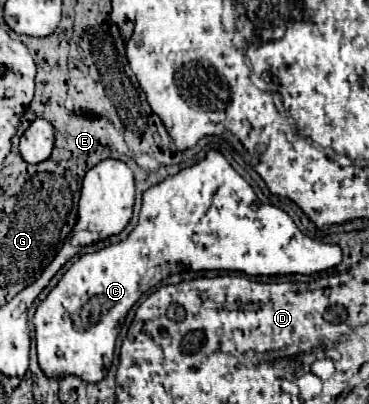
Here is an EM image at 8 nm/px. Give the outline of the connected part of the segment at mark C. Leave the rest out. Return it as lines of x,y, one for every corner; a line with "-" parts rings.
210,151
207,153
206,159
188,167
188,169
182,169
178,175
174,177
166,177
162,183
154,185
152,189
148,189
142,197
142,211
140,211
140,221
138,225
134,227
134,231
120,243
116,245
108,245
92,255
82,255
66,273
64,277
58,281
58,285
48,293
48,297
36,307
36,315
34,315
34,329
36,329
36,347
38,347
38,363
42,367
42,371
48,375
48,377
62,377
62,375
76,375
80,377
82,381
86,383
98,383
102,377
104,377
104,371
110,367
112,363
112,355
114,355
114,345
116,345
116,337
122,329
122,323
128,315
128,311
132,309
132,305
140,299
142,293
146,293
148,289
152,289
154,285
158,285
162,279
166,279
174,269
176,265
184,265
192,271
240,271
240,273
246,273
246,275
252,275
252,277
258,277
258,275
266,275
266,277
274,277
274,275
314,275
314,273
320,273
320,271
328,271
332,267
338,267
340,261
342,261
342,249
338,245
324,245
320,241
312,241
310,237
306,237
304,233
300,233
300,229
294,225
294,221
282,211
282,209
273,206
271,204
261,204
256,211
252,209
252,203
254,203
256,195
252,191
252,187
234,171
234,167
226,161
226,157
218,151

